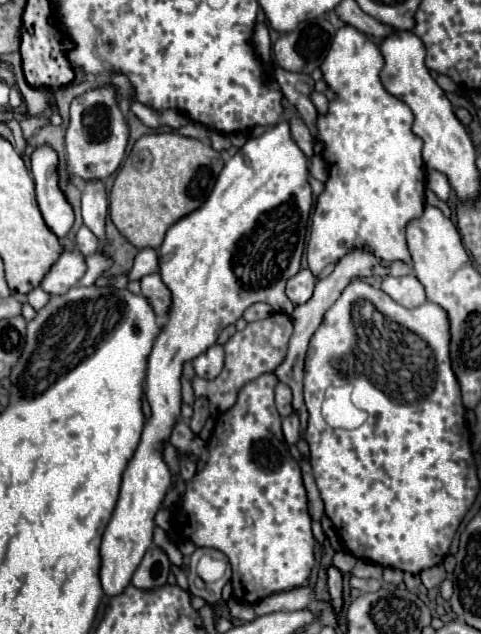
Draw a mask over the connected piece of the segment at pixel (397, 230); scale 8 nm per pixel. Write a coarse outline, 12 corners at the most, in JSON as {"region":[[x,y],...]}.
{"region":[[337,30],[317,114],[327,164],[307,260],[411,266],[425,164],[383,54]]}

